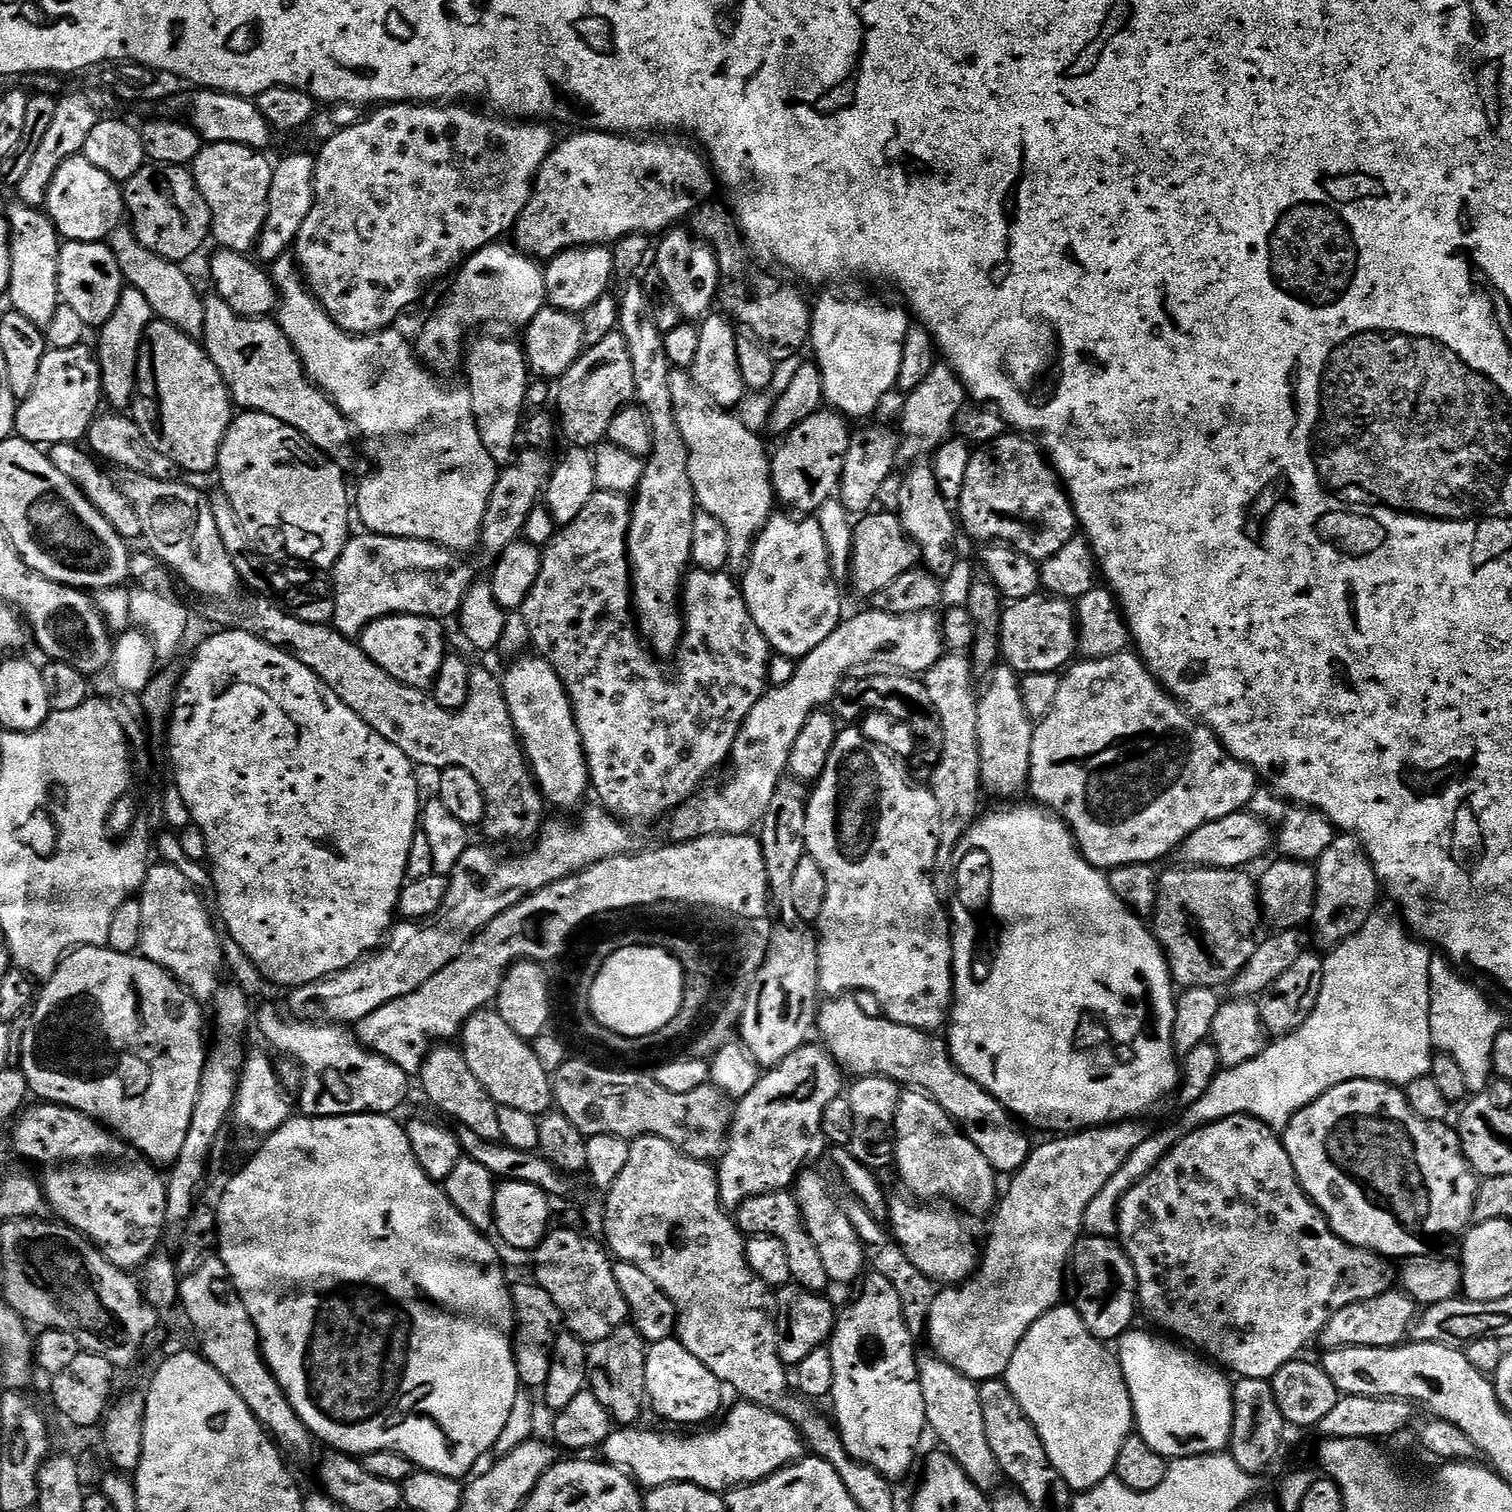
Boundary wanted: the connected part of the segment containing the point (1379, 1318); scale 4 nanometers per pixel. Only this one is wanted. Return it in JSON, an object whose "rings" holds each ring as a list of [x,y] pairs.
{"rings":[[[1389,1290],[1378,1298],[1359,1300],[1350,1306],[1345,1306],[1343,1310],[1338,1310],[1338,1314],[1334,1314],[1334,1318],[1330,1318],[1330,1322],[1326,1322],[1326,1326],[1320,1331],[1318,1344],[1321,1344],[1321,1349],[1324,1350],[1333,1348],[1394,1348],[1405,1343],[1417,1316],[1418,1305],[1407,1292]]]}

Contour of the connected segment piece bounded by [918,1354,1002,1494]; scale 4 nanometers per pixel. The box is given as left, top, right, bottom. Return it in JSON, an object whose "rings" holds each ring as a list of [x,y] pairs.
{"rings":[[[921,1355],[918,1363],[922,1402],[926,1402],[926,1418],[931,1435],[933,1432],[940,1439],[939,1447],[955,1460],[975,1488],[985,1494],[995,1493],[995,1488],[1002,1481],[1002,1473],[990,1451],[990,1442],[986,1442],[986,1425],[982,1422],[980,1405],[980,1384],[966,1378],[966,1374],[954,1370],[954,1366],[950,1366],[940,1356],[927,1355]]]}

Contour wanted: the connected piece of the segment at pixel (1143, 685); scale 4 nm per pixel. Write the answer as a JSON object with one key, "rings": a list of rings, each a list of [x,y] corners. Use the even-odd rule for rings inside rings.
{"rings":[[[1125,650],[1101,660],[1081,659],[1060,676],[1054,706],[1033,727],[1030,766],[1032,769],[1028,775],[1028,788],[1030,793],[1032,792],[1031,799],[1041,806],[1047,806],[1068,825],[1081,854],[1101,870],[1131,864],[1155,865],[1156,860],[1170,855],[1171,852],[1175,853],[1184,843],[1184,839],[1194,834],[1194,830],[1198,830],[1198,826],[1206,826],[1206,822],[1214,822],[1218,818],[1226,818],[1226,814],[1247,809],[1250,798],[1258,787],[1256,771],[1250,765],[1243,764],[1241,760],[1235,760],[1207,724],[1197,722],[1189,715],[1183,704],[1173,700],[1170,693],[1152,675],[1151,670],[1144,665],[1139,655],[1132,650]]]}

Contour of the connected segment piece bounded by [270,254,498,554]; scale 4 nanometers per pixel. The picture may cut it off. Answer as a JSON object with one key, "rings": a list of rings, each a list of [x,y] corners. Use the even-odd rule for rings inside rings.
{"rings":[[[285,254],[279,256],[270,268],[272,281],[276,283],[278,293],[278,323],[286,334],[288,341],[296,347],[296,352],[300,360],[304,363],[304,371],[308,373],[308,379],[323,390],[330,399],[342,410],[342,414],[348,419],[353,429],[364,439],[364,452],[376,463],[376,469],[365,478],[360,484],[360,489],[354,492],[354,512],[360,515],[360,520],[365,524],[369,533],[378,536],[397,536],[398,538],[410,538],[411,540],[427,539],[431,544],[441,544],[444,548],[451,548],[457,554],[467,553],[467,548],[475,549],[480,542],[480,531],[486,518],[488,503],[492,497],[492,491],[496,485],[498,475],[498,465],[496,459],[482,446],[482,438],[478,434],[476,419],[472,413],[472,396],[467,387],[451,388],[448,384],[443,384],[439,375],[433,374],[414,355],[414,348],[396,333],[396,330],[385,330],[379,334],[369,334],[366,336],[354,336],[350,332],[343,332],[330,317],[324,313],[324,307],[320,305],[316,297],[309,291],[304,277],[293,257]]]}

